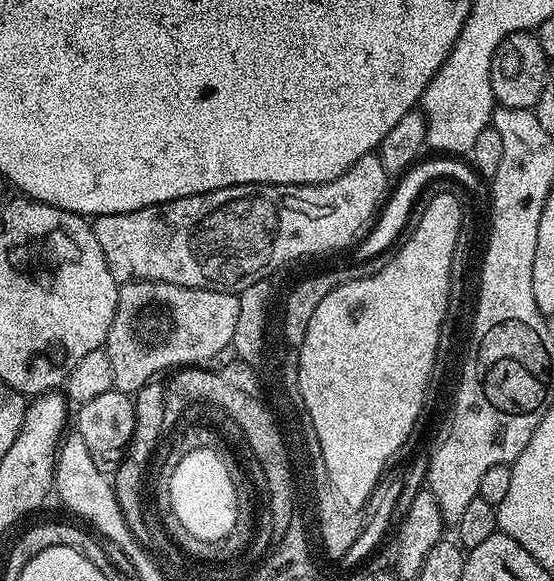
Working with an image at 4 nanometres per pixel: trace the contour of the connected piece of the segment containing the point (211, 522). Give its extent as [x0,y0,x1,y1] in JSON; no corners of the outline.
[170,446,239,542]

